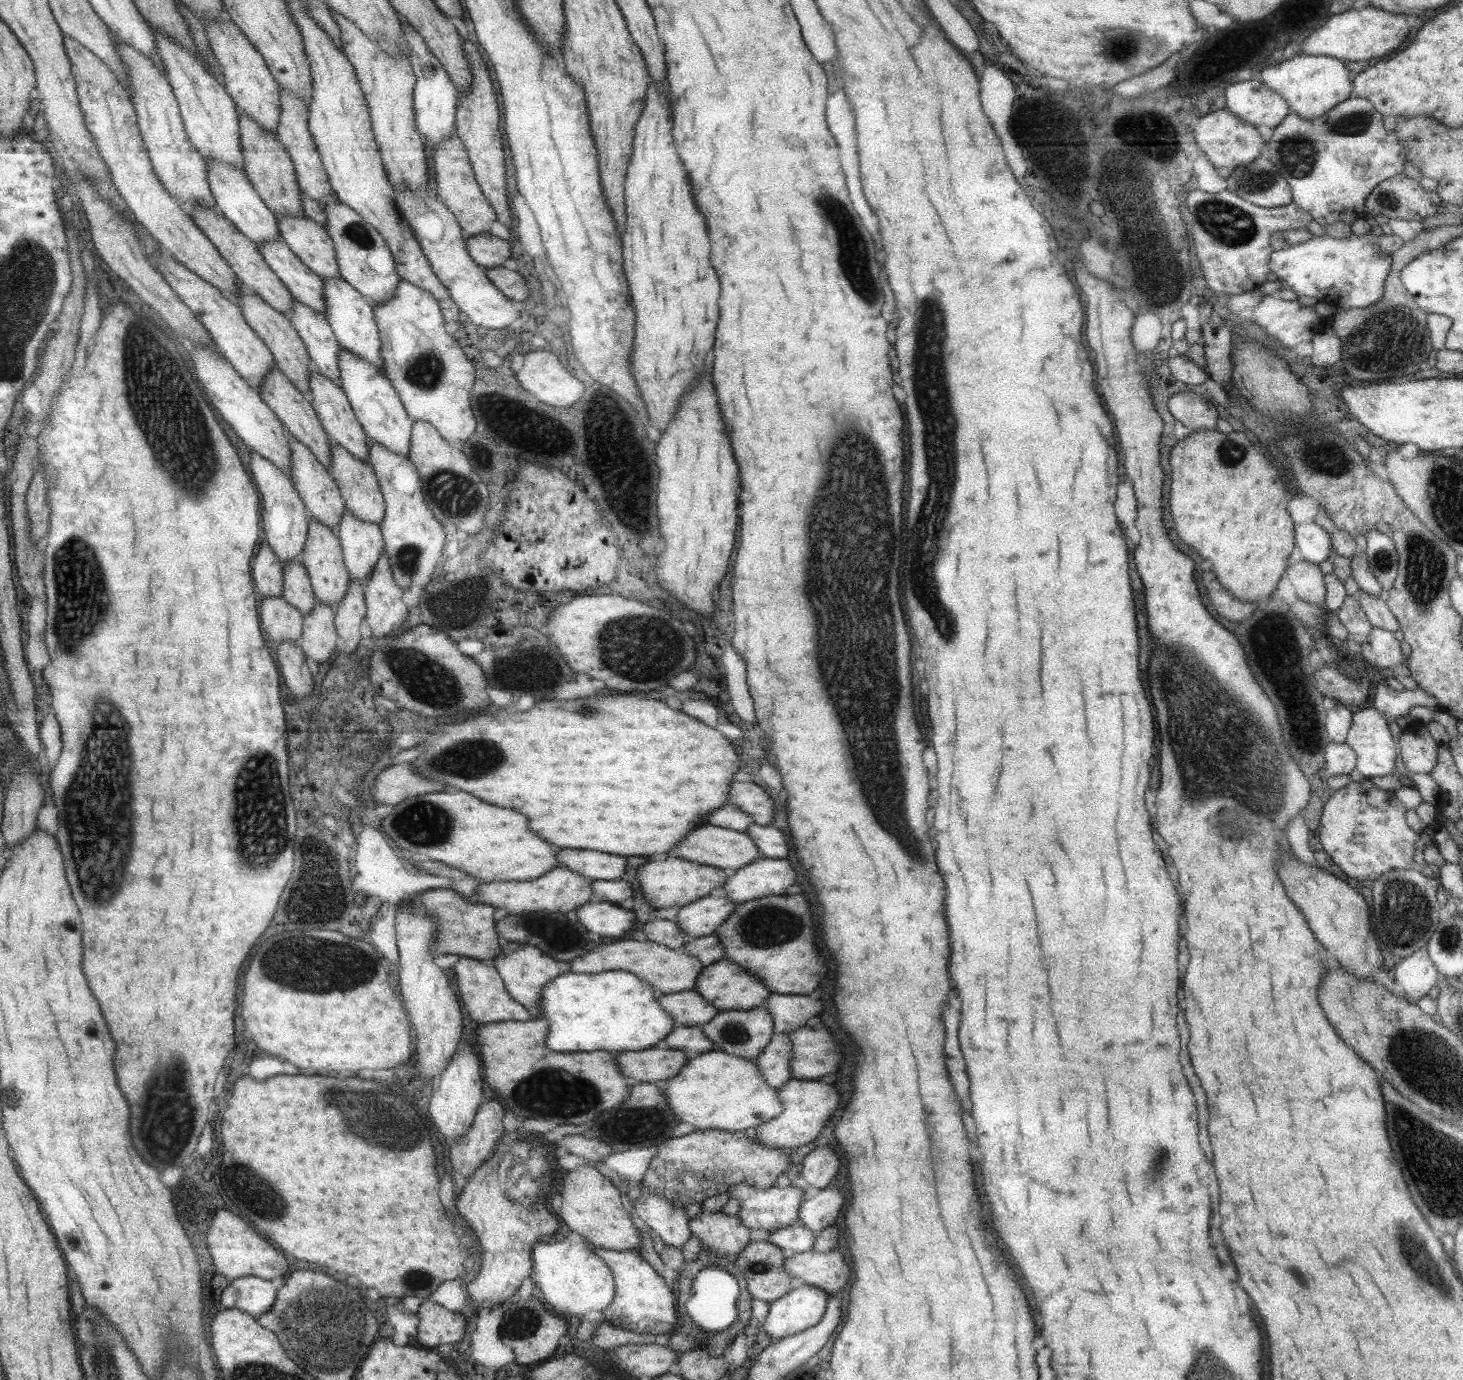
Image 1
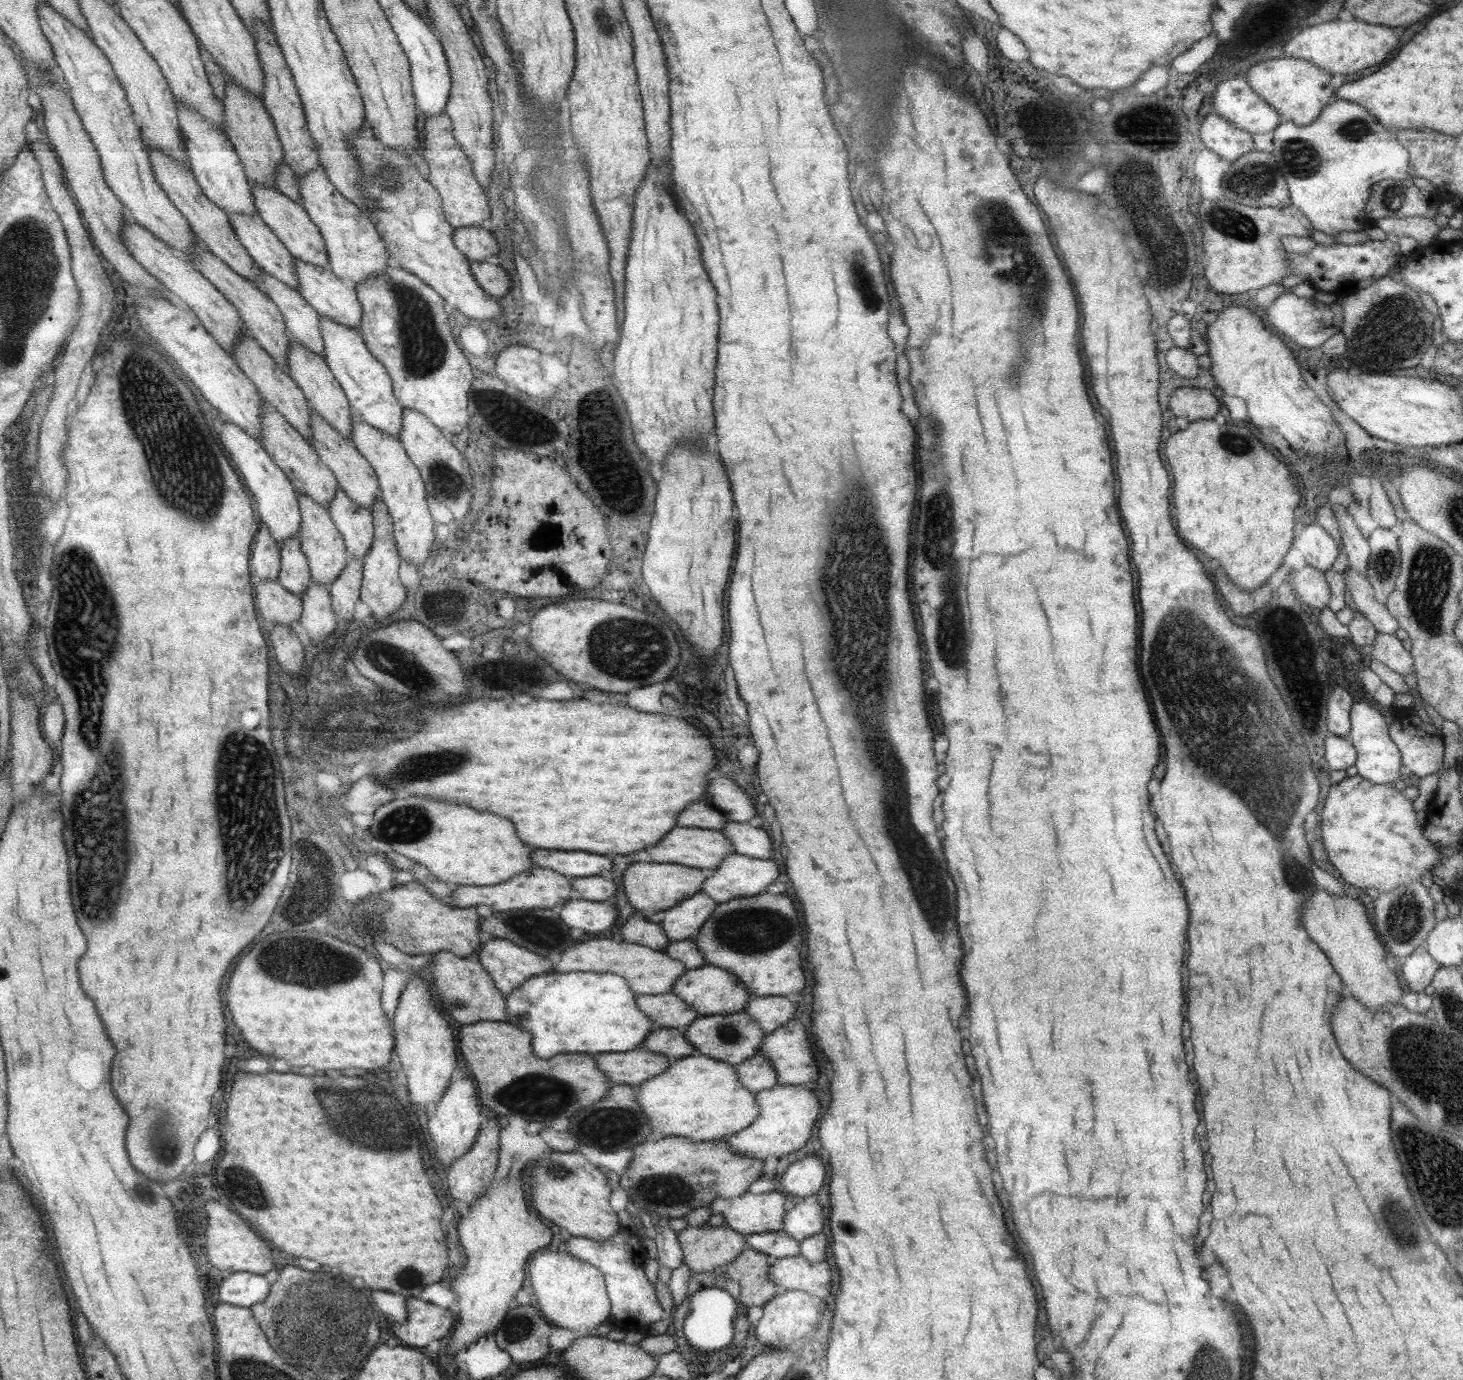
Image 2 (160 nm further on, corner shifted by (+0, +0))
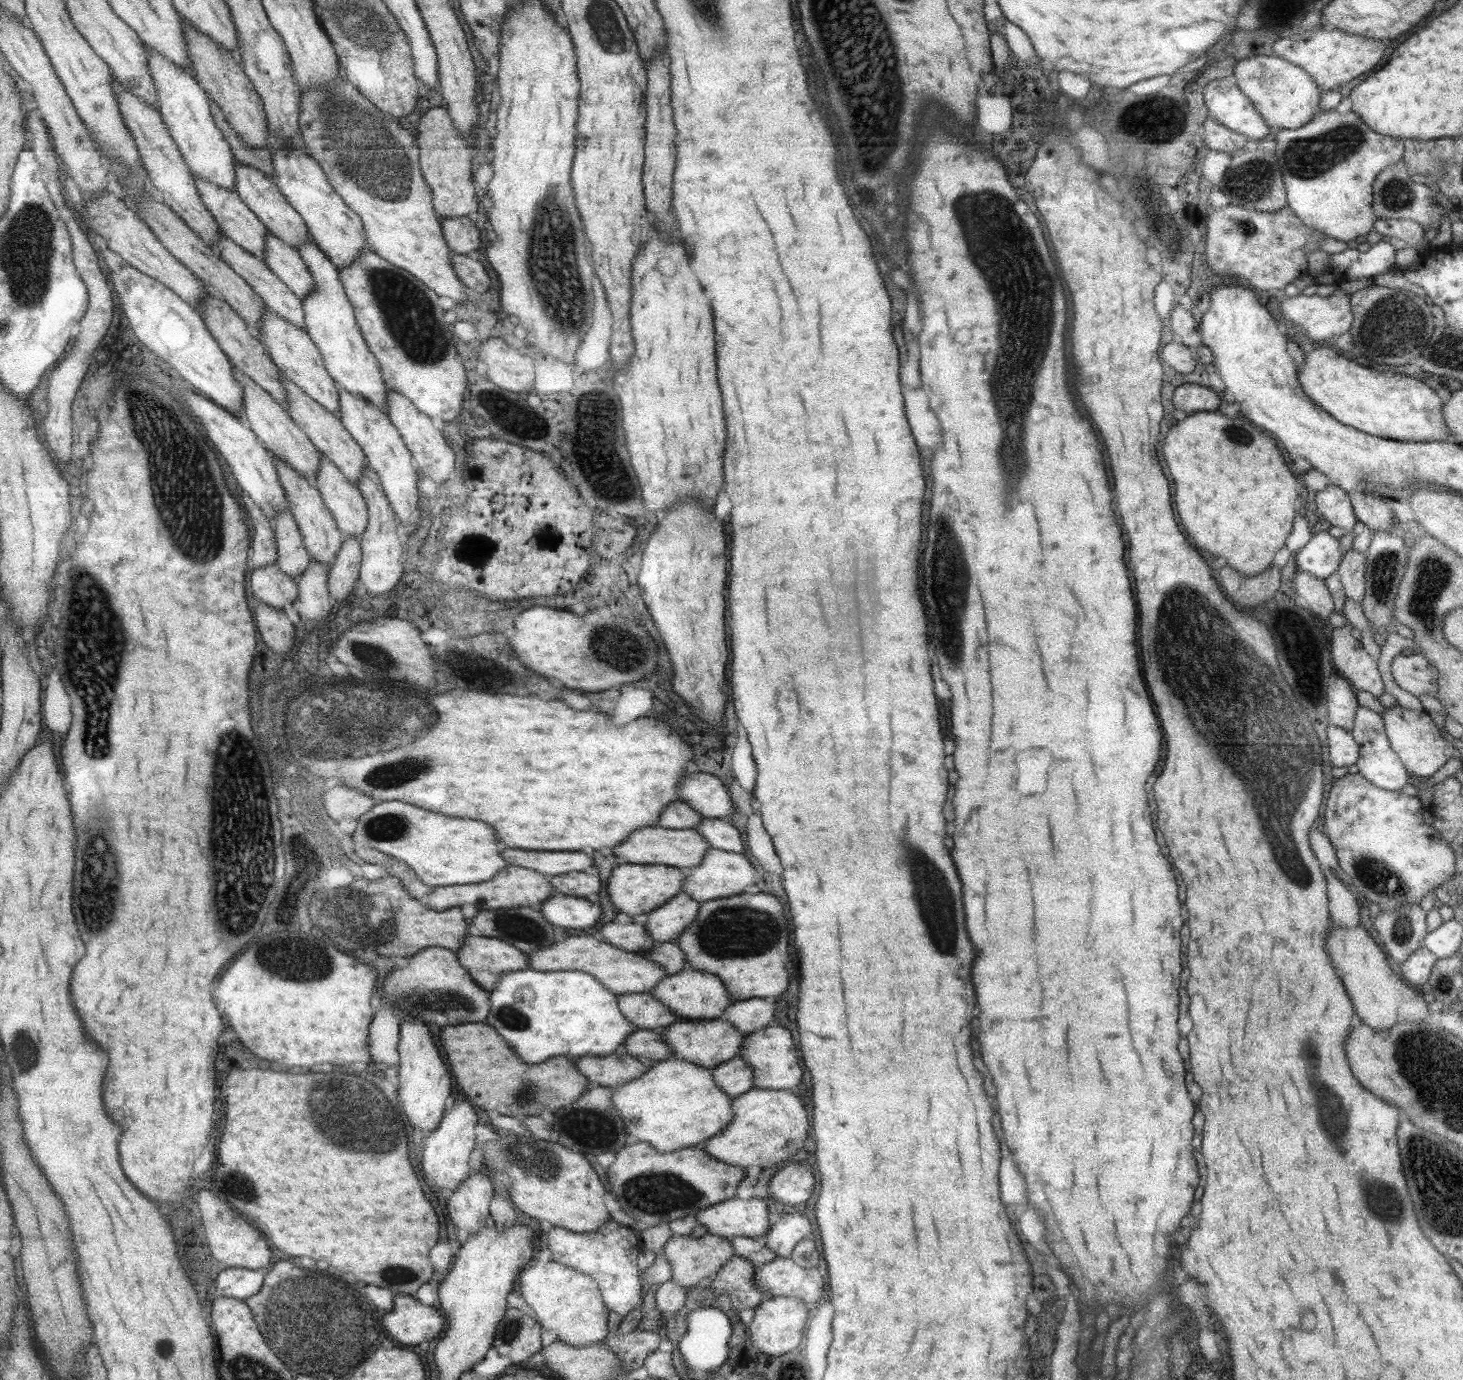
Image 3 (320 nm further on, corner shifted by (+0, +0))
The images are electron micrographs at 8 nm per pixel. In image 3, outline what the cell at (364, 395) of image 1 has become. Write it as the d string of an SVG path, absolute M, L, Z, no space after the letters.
M311 238L301 243L296 251L304 265L309 268L309 275L314 282L313 290L300 299L304 312L304 331L319 350L327 374L340 388L352 395L360 396L386 414L384 380L381 378L376 358L367 349L366 342L361 336L351 303L337 279L336 266Z

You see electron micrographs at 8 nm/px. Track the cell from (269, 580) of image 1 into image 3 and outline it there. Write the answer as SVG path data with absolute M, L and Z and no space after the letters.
M240 487L237 501L247 512L247 518L253 527L253 536L251 536L251 561L252 567L261 568L262 566L275 563L277 558L276 540L271 520L269 520L261 509L259 509L253 500L248 498L248 494Z

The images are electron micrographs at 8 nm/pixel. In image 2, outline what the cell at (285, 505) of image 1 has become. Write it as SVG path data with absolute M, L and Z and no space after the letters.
M223 417L221 430L217 432L219 440L222 440L223 448L226 448L229 454L231 464L239 472L239 476L245 482L245 488L251 492L255 500L255 508L259 520L268 528L271 536L278 542L297 535L300 523L299 506L296 499L297 493L291 486L290 480L287 480L285 473L271 460L271 457L265 452L257 439L249 436L243 429L240 429Z

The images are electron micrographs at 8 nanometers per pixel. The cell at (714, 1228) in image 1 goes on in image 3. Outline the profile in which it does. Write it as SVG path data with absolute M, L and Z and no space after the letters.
M672 1235L662 1246L662 1255L670 1268L670 1280L687 1289L703 1279L710 1279L733 1254L730 1238L704 1235L697 1239Z

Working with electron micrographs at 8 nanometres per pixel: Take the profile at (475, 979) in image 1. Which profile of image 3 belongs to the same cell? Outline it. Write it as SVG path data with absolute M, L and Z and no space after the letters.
M425 947L408 957L405 966L394 967L384 977L382 987L378 992L387 1000L389 1006L407 1014L405 1018L418 1018L425 1022L434 1022L437 1026L455 1026L465 1023L483 1023L489 1010L488 992L480 987L458 963L456 954L439 947Z

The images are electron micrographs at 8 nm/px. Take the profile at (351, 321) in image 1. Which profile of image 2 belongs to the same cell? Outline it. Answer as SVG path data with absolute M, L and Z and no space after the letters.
M292 258L295 268L295 279L297 281L294 288L307 304L310 304L319 315L332 318L336 323L353 327L358 332L361 318L361 305L356 297L354 289L345 287L340 278L335 277L327 267L315 266L304 263L301 259Z

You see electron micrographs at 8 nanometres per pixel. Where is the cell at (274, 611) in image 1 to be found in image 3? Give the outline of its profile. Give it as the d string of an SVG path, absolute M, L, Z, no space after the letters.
M276 562L262 566L261 568L254 568L249 578L249 588L251 588L253 598L263 604L268 604L269 607L282 609L285 602L292 602L297 596L296 578L287 576L284 572L281 572Z

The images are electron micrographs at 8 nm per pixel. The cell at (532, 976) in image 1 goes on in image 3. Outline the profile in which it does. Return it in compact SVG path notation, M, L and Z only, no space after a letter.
M467 932L463 944L454 952L467 974L487 992L499 976L528 967L528 957L514 946L497 938Z

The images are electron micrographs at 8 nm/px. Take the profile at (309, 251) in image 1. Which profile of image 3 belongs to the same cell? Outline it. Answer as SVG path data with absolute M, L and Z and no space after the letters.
M234 162L234 191L243 203L255 214L255 217L265 225L268 232L273 236L283 240L289 246L296 248L305 241L310 239L309 232L301 216L285 200L285 197L279 189L273 184L263 171L243 164Z

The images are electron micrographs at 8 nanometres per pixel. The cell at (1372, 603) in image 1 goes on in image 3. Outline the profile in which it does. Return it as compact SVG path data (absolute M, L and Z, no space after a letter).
M1353 548L1345 551L1342 554L1336 573L1339 575L1341 586L1344 590L1344 595L1347 599L1354 600L1360 603L1364 595L1364 570L1365 570L1366 553L1355 552Z

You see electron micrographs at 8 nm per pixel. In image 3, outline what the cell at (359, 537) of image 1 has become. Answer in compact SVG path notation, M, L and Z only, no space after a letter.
M321 454L314 485L344 537L361 536L368 521L364 498L335 464Z

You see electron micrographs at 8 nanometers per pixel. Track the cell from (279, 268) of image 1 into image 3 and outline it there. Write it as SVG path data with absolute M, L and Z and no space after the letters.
M193 174L194 184L196 185L203 205L211 214L214 214L218 227L222 230L222 234L227 239L233 241L237 246L243 248L244 251L250 252L253 256L262 260L264 251L265 236L267 229L264 224L255 217L255 214L243 203L234 190L218 187L217 185L204 181L201 177L195 177Z

